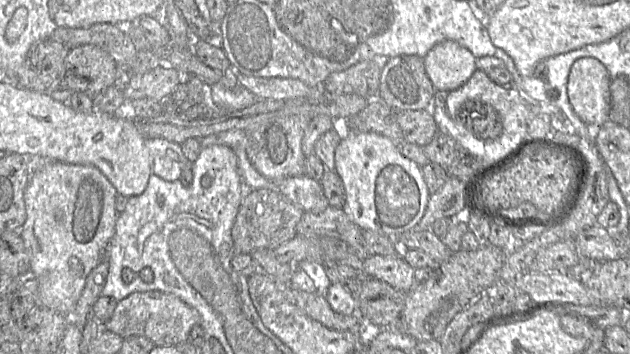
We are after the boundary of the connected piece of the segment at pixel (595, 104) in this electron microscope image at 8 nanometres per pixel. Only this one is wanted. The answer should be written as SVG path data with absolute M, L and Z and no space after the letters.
M582 57L573 63L567 93L575 113L591 128L609 120L610 75L599 60Z

